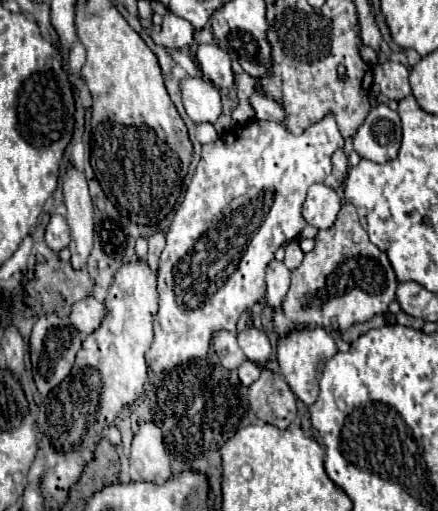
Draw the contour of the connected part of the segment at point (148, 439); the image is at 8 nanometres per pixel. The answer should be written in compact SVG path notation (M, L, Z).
M143 422L135 428L131 442L131 480L169 480L169 452L157 422Z

